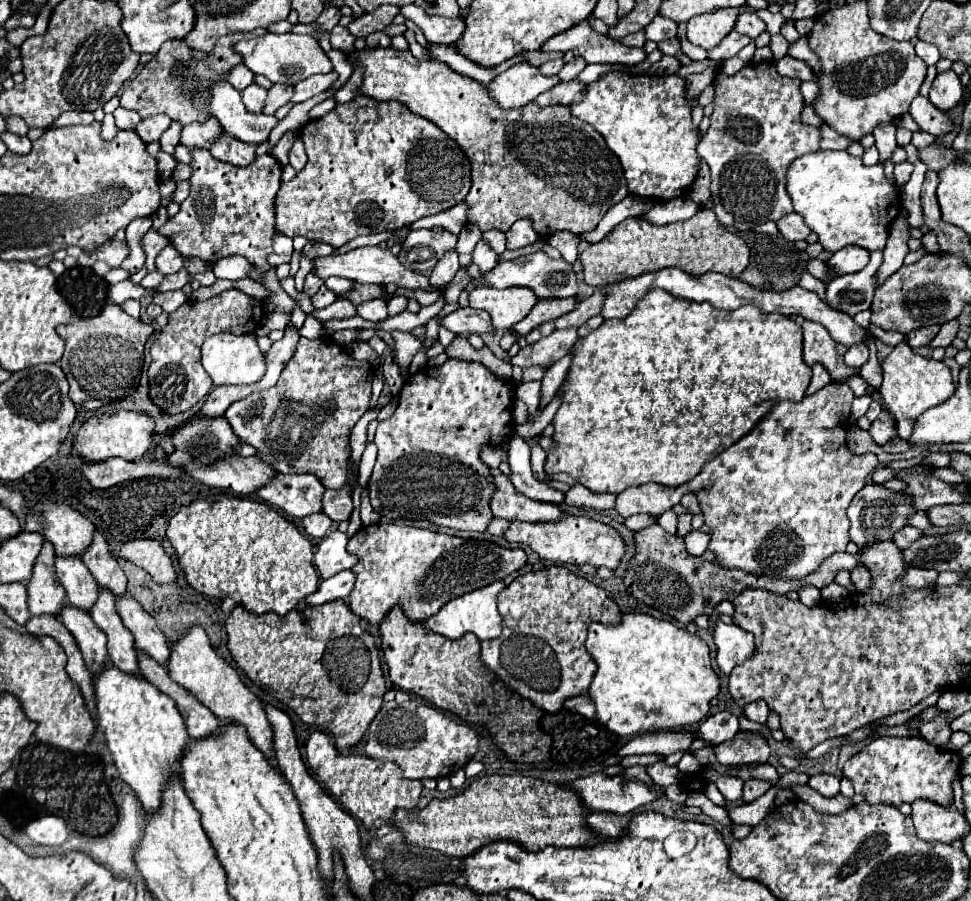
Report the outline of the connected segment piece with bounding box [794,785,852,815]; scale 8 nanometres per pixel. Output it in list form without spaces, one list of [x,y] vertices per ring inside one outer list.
[[[808,785],[802,787],[794,787],[794,795],[802,801],[806,801],[808,805],[812,805],[814,809],[818,809],[818,813],[826,813],[826,815],[838,815],[844,813],[846,809],[852,807],[852,799],[846,799],[842,795],[836,797],[822,797],[818,791],[814,791]]]

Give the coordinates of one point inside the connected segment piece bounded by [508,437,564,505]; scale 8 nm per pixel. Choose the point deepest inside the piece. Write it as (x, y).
(520, 454)

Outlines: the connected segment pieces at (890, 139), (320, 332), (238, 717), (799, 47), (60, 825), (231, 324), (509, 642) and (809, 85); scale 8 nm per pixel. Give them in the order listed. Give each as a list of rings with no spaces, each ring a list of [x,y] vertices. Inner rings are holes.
[[[882,123],[874,129],[874,139],[876,139],[876,149],[880,153],[880,163],[886,163],[894,149],[898,147],[896,145],[896,125],[894,123]]]
[[[310,314],[306,316],[303,326],[299,329],[299,333],[301,337],[308,339],[317,339],[326,336],[322,322]]]
[[[192,625],[190,629],[186,629],[178,635],[178,639],[170,645],[170,657],[168,657],[166,669],[172,677],[172,681],[186,687],[218,719],[230,719],[230,721],[242,723],[246,727],[252,743],[262,753],[266,753],[268,757],[274,757],[272,731],[270,731],[270,723],[266,719],[262,701],[244,685],[244,681],[240,679],[240,673],[236,671],[236,667],[226,663],[222,657],[218,657],[218,653],[210,645],[210,639],[208,639],[208,635],[202,627]]]
[[[802,35],[798,41],[790,43],[790,45],[788,45],[788,53],[790,53],[792,57],[798,57],[798,59],[806,61],[806,63],[816,71],[816,73],[820,71],[820,61],[818,61],[818,57],[810,51],[808,41],[806,41],[806,35]]]
[[[40,815],[38,819],[30,821],[26,827],[28,837],[38,845],[62,845],[68,837],[68,827],[62,817],[58,815]]]
[[[228,289],[208,301],[186,301],[168,317],[168,325],[156,337],[150,353],[152,365],[148,369],[150,375],[150,397],[154,403],[170,415],[188,411],[198,401],[202,401],[212,387],[210,377],[202,371],[200,363],[200,345],[206,337],[214,333],[254,333],[266,319],[264,303],[256,301],[242,293],[240,289]]]
[[[562,565],[544,567],[540,571],[530,571],[526,575],[516,577],[500,595],[498,595],[498,611],[502,613],[502,635],[498,639],[480,643],[480,659],[486,667],[490,667],[510,689],[530,699],[538,709],[556,713],[562,709],[562,703],[568,697],[582,695],[588,691],[590,681],[596,673],[596,663],[590,659],[584,647],[584,639],[588,633],[588,625],[592,621],[600,623],[618,623],[620,609],[606,595],[606,591],[584,577],[570,573]]]
[[[816,79],[814,81],[804,81],[800,91],[804,95],[804,101],[810,105],[816,99],[816,95],[818,95],[818,83],[816,83]]]

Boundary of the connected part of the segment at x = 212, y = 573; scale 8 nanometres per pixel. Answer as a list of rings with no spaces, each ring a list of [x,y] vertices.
[[[224,493],[218,495],[218,499],[210,505],[208,499],[196,499],[190,505],[180,507],[180,511],[170,519],[166,535],[176,549],[178,561],[186,573],[186,581],[196,591],[218,599],[228,595],[248,611],[274,611],[278,615],[286,615],[318,587],[318,573],[312,565],[312,543],[296,529],[294,523],[284,519],[266,503],[244,497],[228,497]]]

